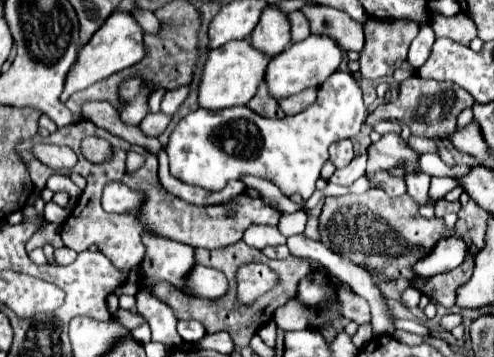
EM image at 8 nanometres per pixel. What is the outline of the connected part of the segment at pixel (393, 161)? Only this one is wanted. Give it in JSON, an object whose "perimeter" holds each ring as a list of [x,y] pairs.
{"perimeter":[[[390,133],[384,135],[378,143],[372,143],[366,149],[368,155],[368,167],[366,173],[378,173],[378,171],[388,171],[392,167],[400,167],[404,165],[410,171],[416,171],[416,163],[418,163],[418,153],[414,153],[406,141],[402,141],[398,135]]]}

